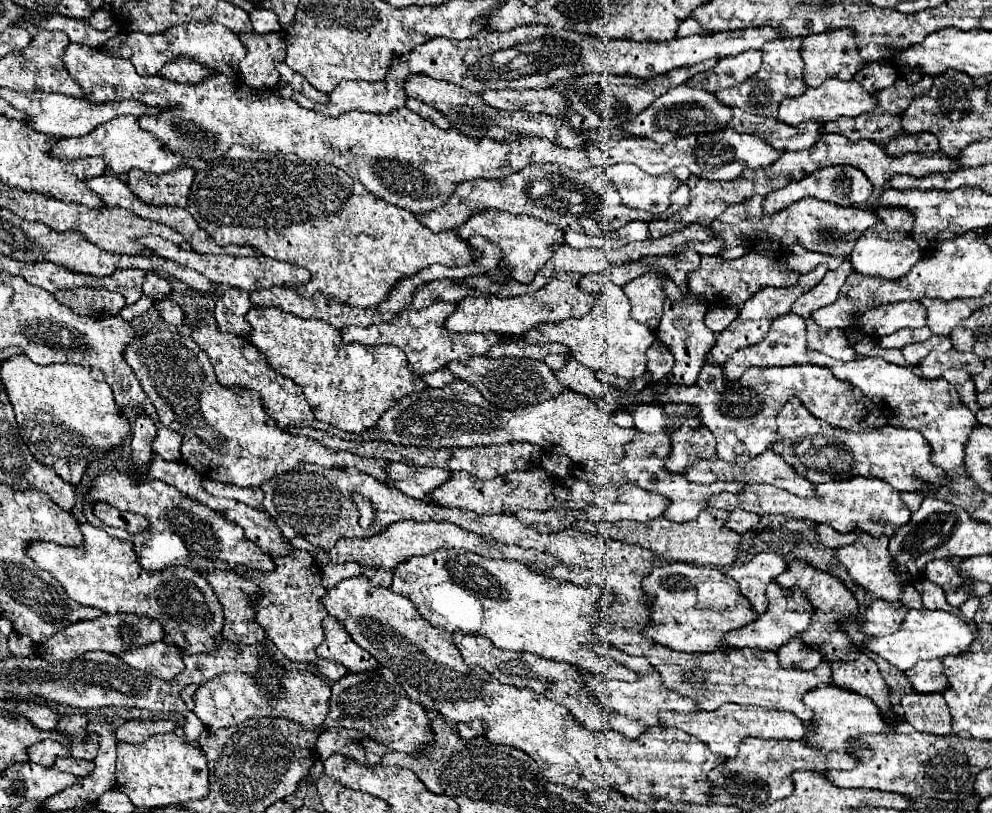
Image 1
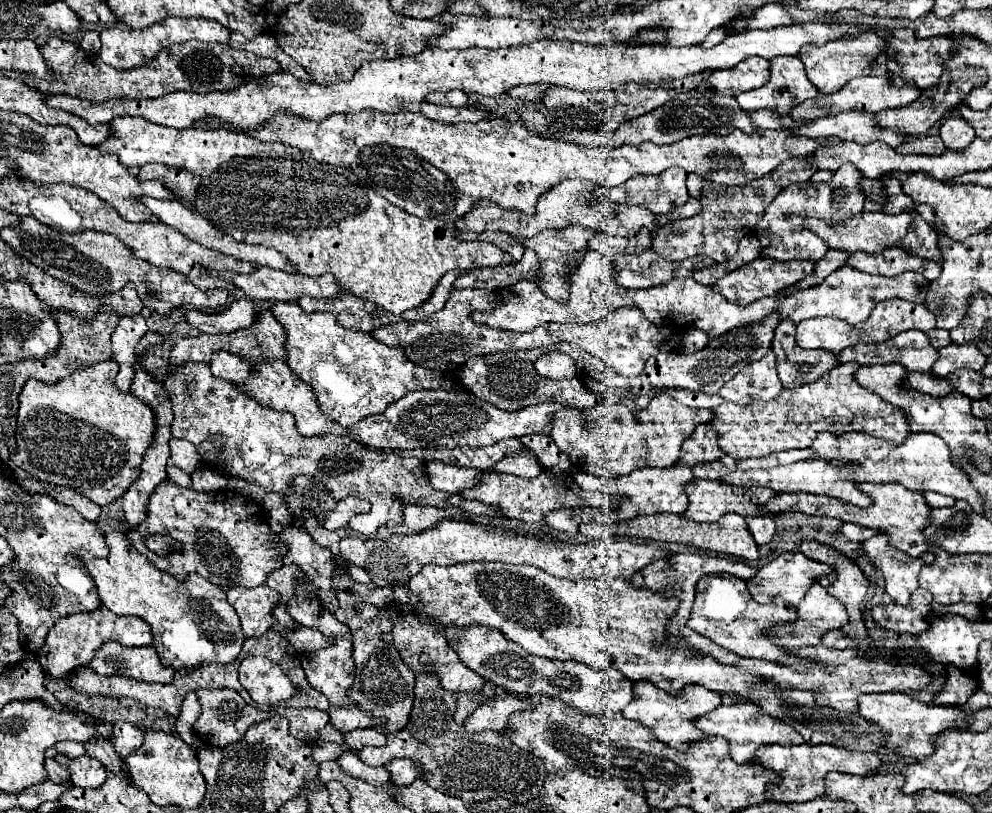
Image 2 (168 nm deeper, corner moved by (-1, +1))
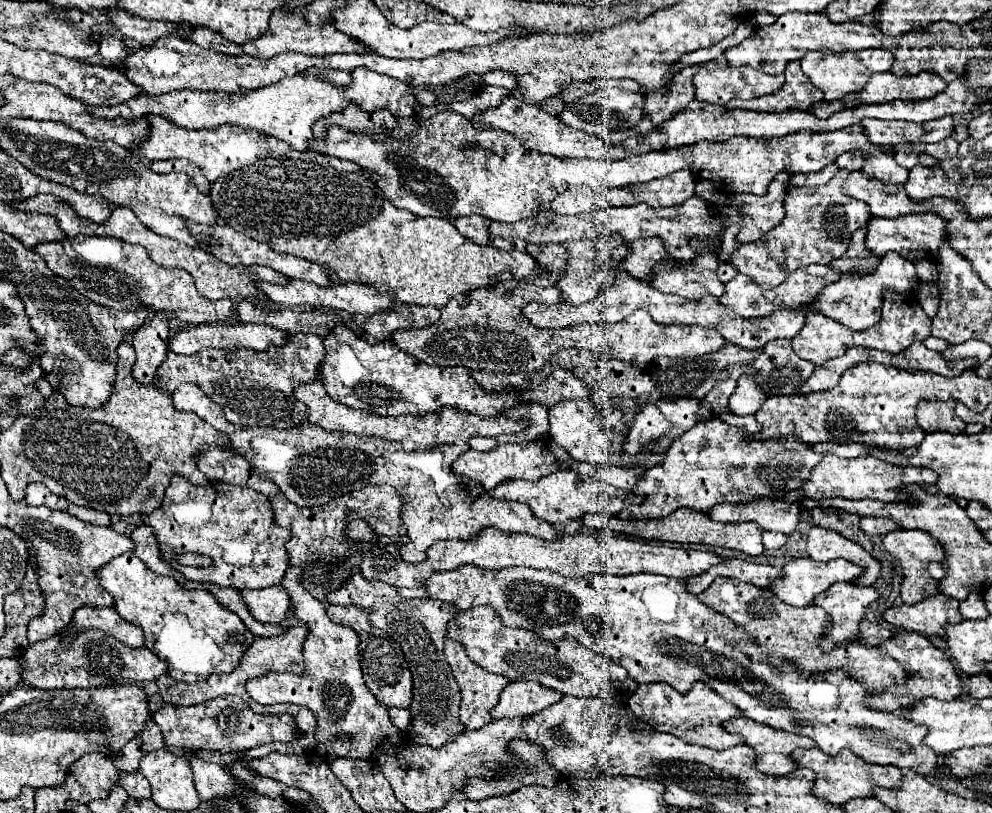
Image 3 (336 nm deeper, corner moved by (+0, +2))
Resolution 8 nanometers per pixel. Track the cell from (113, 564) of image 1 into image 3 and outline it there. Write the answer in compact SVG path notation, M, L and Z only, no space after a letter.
M134 552L114 558L98 572L98 578L102 588L116 598L118 614L144 630L144 646L168 662L168 676L174 680L198 682L210 674L228 674L238 668L242 654L254 642L254 634L246 630L244 622L222 608L210 592L184 590L174 578L150 572Z

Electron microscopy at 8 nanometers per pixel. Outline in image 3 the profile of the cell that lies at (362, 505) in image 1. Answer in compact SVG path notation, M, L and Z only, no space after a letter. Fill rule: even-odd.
M194 384L176 390L172 396L178 410L192 410L216 430L224 432L236 454L244 456L252 464L254 474L278 484L286 498L296 506L322 506L342 494L348 494L350 490L362 490L368 484L394 486L404 498L402 522L406 524L408 536L412 539L400 548L399 553L410 564L422 562L426 558L426 550L438 540L470 540L476 538L480 530L490 526L504 530L504 534L528 534L542 540L558 540L562 536L550 522L536 518L526 504L492 498L484 486L478 486L478 482L454 474L452 462L470 449L468 442L444 446L444 452L442 448L404 452L398 444L386 438L326 432L314 424L292 430L242 430L230 424L222 416L222 410ZM444 454L453 454L454 460Z

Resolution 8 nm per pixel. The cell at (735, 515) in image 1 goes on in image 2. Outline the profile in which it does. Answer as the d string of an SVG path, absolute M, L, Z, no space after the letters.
M747 515L745 517L745 523L753 535L753 539L763 545L763 543L769 543L775 535L775 523L773 523L773 517L767 517L767 515Z

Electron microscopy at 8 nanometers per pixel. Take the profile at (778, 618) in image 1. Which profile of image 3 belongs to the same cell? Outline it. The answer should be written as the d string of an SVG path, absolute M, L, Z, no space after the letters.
M838 582L832 588L828 588L824 594L820 594L816 598L816 604L822 606L830 618L834 620L834 626L828 630L828 634L822 638L822 650L832 650L834 646L842 644L842 642L850 642L850 640L858 640L860 638L860 622L864 620L870 604L874 600L878 600L880 594L874 586L858 586L858 584L848 584L848 582Z

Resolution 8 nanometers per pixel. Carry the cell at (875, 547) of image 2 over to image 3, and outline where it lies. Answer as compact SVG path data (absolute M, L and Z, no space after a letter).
M898 530L898 532L886 534L882 544L884 544L884 550L890 552L894 558L898 558L904 568L904 582L900 588L900 596L906 604L916 604L928 596L938 594L938 580L934 580L928 574L928 564L930 562L944 562L946 550L938 540L934 540L934 536L930 536L924 530Z

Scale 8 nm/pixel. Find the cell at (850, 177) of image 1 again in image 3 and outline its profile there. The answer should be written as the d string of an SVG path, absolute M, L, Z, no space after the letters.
M840 168L836 176L824 184L814 188L790 188L786 194L786 218L780 226L766 232L760 240L742 244L732 256L732 266L748 274L754 282L760 286L774 288L788 278L794 270L808 266L808 264L828 264L844 254L844 250L850 244L852 234L866 226L872 218L870 208L864 202L858 202L854 198L848 198L842 194L842 184L848 176L848 170Z

